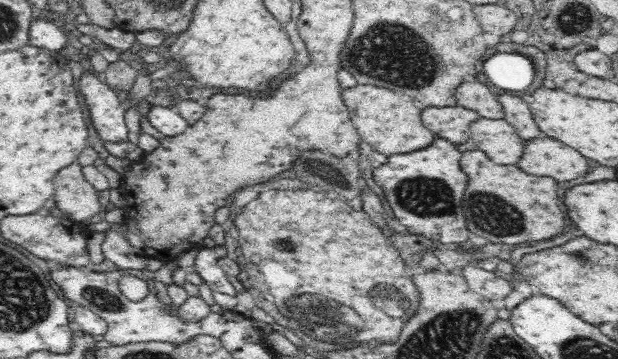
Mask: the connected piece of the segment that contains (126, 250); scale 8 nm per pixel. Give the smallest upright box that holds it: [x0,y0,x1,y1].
[102,223,163,273]

